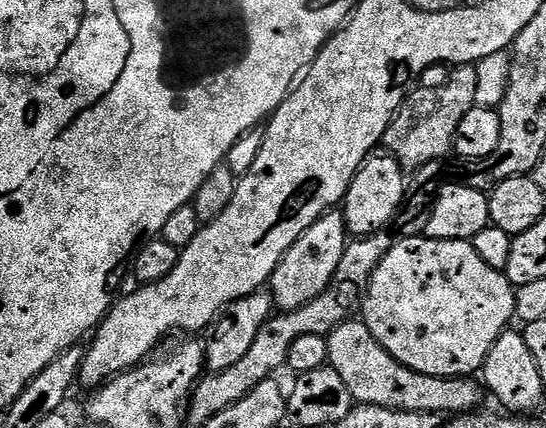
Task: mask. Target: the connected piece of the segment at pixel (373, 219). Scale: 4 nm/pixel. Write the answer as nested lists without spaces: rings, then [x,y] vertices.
[[[374,153],[365,160],[351,181],[345,195],[343,214],[348,234],[353,237],[373,235],[386,230],[396,220],[407,199],[407,172],[396,155]]]

